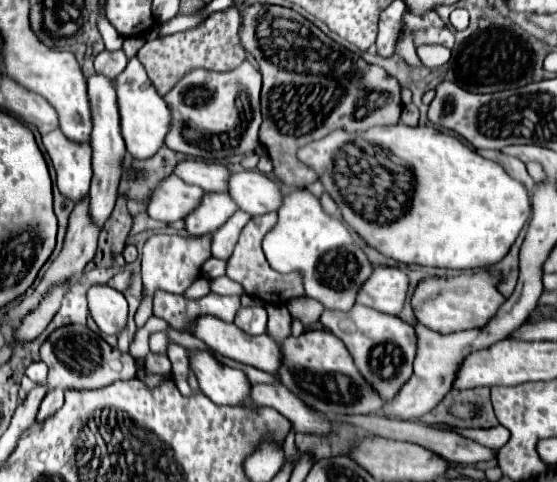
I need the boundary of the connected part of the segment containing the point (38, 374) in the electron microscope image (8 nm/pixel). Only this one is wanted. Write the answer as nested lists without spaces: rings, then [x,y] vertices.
[[[34,362],[34,364],[30,364],[30,366],[26,368],[26,376],[28,376],[32,382],[36,382],[36,384],[46,382],[48,366],[46,366],[44,362]]]

